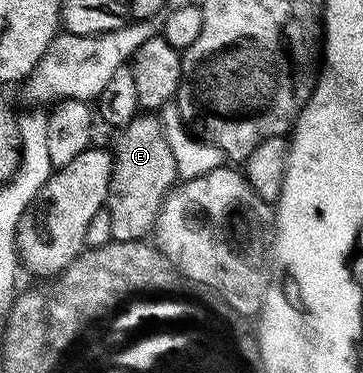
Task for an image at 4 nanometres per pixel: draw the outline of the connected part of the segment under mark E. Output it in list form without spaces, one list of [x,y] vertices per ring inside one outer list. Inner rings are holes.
[[[139,116],[117,131],[118,139],[112,145],[114,171],[110,176],[110,191],[104,209],[112,216],[112,239],[115,242],[140,242],[151,237],[158,222],[162,201],[179,181],[176,156],[168,148],[168,140],[162,135],[162,124],[157,117]]]

